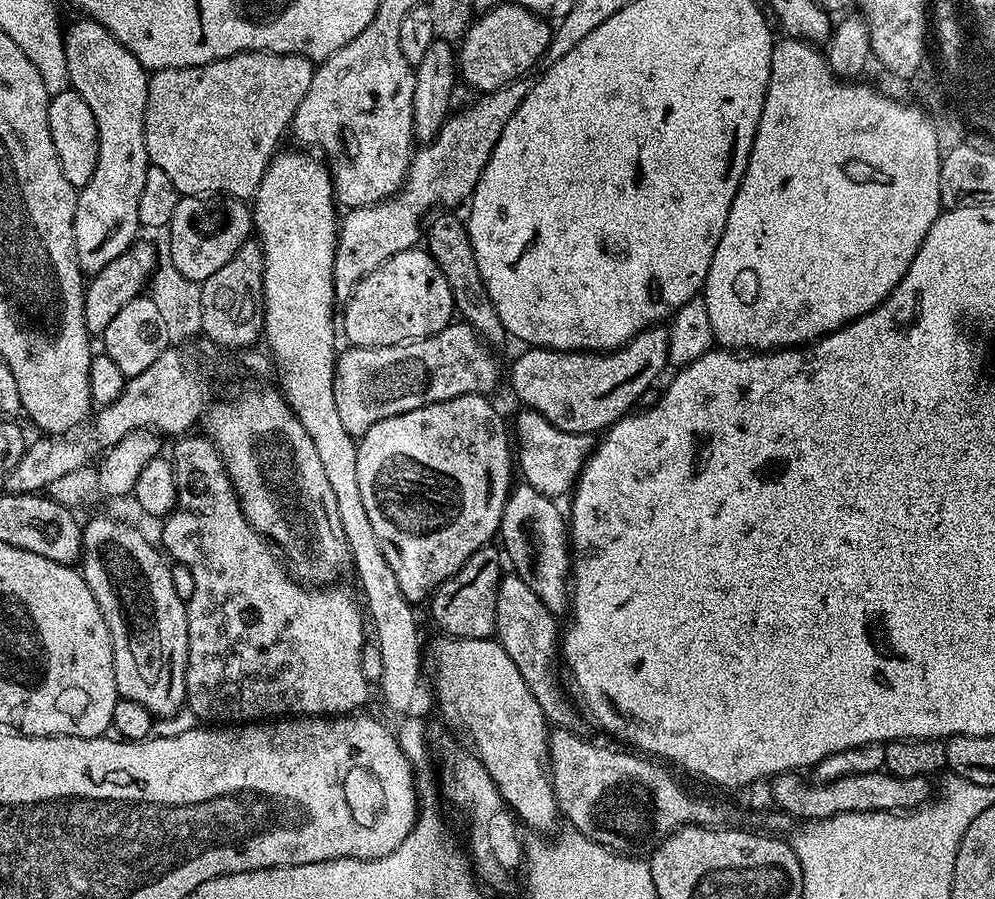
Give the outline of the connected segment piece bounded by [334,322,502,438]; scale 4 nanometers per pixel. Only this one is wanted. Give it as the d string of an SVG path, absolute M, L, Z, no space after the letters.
M453 322L446 325L441 332L427 336L421 340L411 340L408 344L395 344L381 348L345 347L337 355L336 373L334 374L334 398L338 404L338 418L342 418L342 426L346 426L353 438L359 438L374 426L374 422L382 422L386 418L394 418L398 414L406 414L410 410L418 410L427 404L437 404L455 396L473 394L492 394L496 383L502 380L500 368L491 356L489 345L485 344L475 330L466 323Z

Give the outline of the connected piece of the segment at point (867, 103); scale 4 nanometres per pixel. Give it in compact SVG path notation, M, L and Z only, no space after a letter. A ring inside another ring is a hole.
M784 38L772 49L772 73L756 137L748 155L748 165L734 194L734 202L726 218L726 230L722 230L722 238L718 238L718 250L714 250L702 289L706 310L710 312L714 341L724 350L779 350L807 346L870 314L870 310L879 306L896 289L898 282L902 282L926 234L930 234L930 226L934 226L942 211L938 194L942 136L936 124L915 103L903 104L892 96L883 96L878 89L860 84L864 82L837 80L832 75L825 53L816 48L819 47L803 40Z

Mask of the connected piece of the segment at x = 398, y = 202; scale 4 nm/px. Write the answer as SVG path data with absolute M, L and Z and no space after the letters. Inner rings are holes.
M521 78L510 82L506 86L502 86L497 92L486 92L483 93L479 98L473 102L469 108L464 108L461 112L453 111L449 115L448 119L445 120L444 125L438 130L436 137L430 141L427 141L423 146L415 149L412 157L411 164L408 165L408 175L404 177L404 184L401 186L400 191L394 196L388 197L386 200L379 200L377 204L367 204L361 208L349 208L339 217L338 227L336 229L336 253L334 254L334 286L336 287L336 298L337 301L347 302L352 297L352 291L355 290L356 284L361 280L367 272L373 272L378 266L382 266L382 262L386 262L394 254L399 252L405 252L407 248L415 248L421 243L422 240L422 228L420 232L420 223L424 220L424 212L428 212L431 208L444 208L440 210L452 210L455 204L463 205L465 202L471 201L472 192L478 186L478 178L482 174L482 170L486 166L486 162L490 158L490 154L494 150L494 146L498 142L498 138L502 138L502 130L506 130L506 122L510 122L510 117L513 116L514 110L518 110L518 106L522 106L522 98L526 98L526 94L532 89L533 81L528 78Z

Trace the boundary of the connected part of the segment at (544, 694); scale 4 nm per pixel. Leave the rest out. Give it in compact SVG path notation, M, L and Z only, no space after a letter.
M504 574L500 577L496 605L494 606L496 619L495 639L499 640L502 650L510 654L514 666L518 666L518 674L530 686L530 694L538 698L538 706L542 706L544 717L556 726L572 726L576 716L572 713L573 701L564 697L560 684L556 681L556 660L558 664L558 628L557 617L544 605L542 598L522 582L522 578L515 574Z

